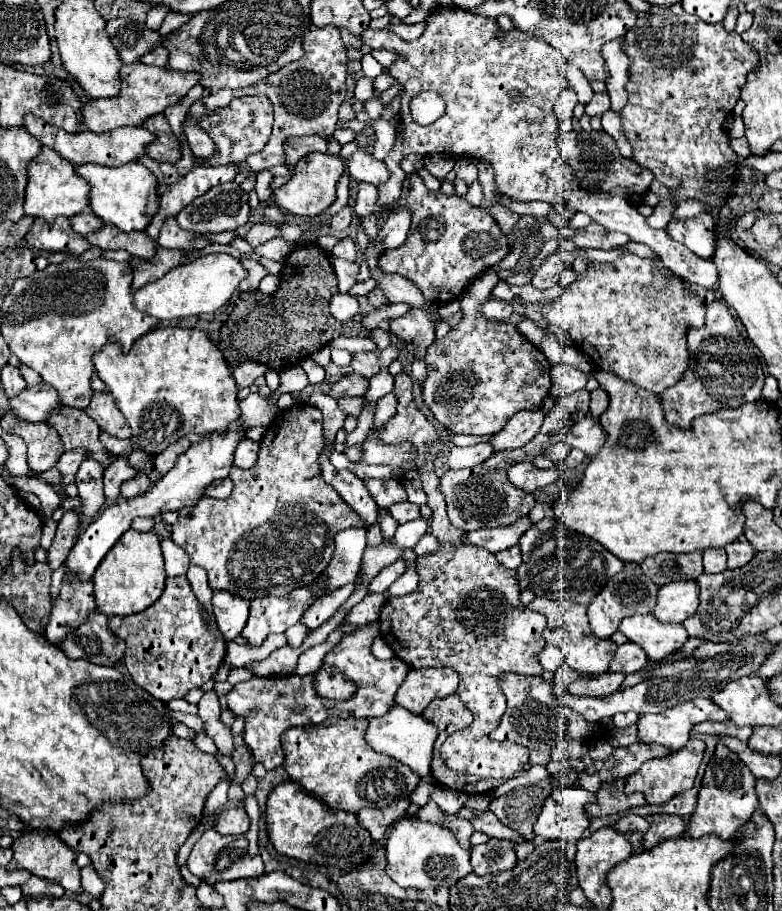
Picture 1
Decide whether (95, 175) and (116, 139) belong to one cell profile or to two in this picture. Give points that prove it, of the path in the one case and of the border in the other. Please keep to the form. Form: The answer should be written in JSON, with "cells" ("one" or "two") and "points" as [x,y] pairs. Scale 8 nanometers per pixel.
{"cells":"two","points":[[76,167],[88,163],[108,167],[117,167],[123,166],[123,164],[128,164],[136,161]]}

